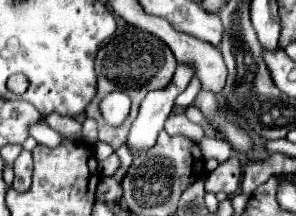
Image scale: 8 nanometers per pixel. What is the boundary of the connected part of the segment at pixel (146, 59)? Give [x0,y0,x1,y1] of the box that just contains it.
[86,30,176,150]

